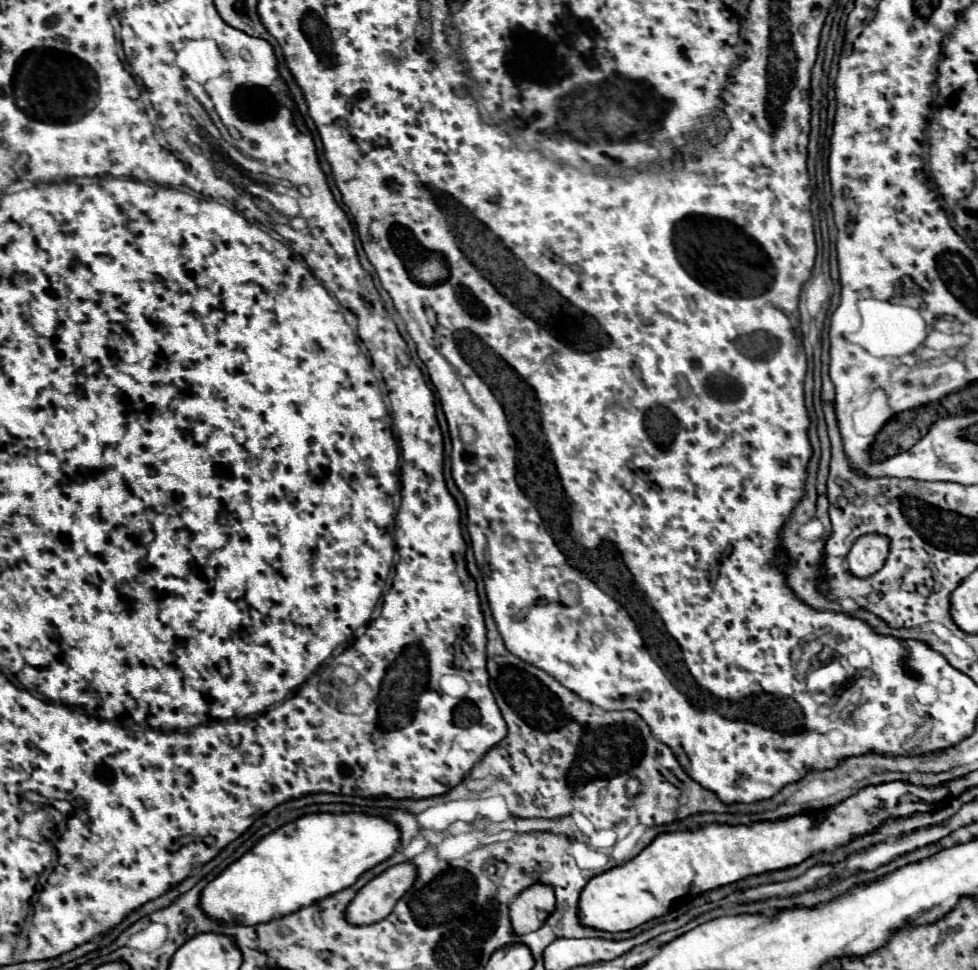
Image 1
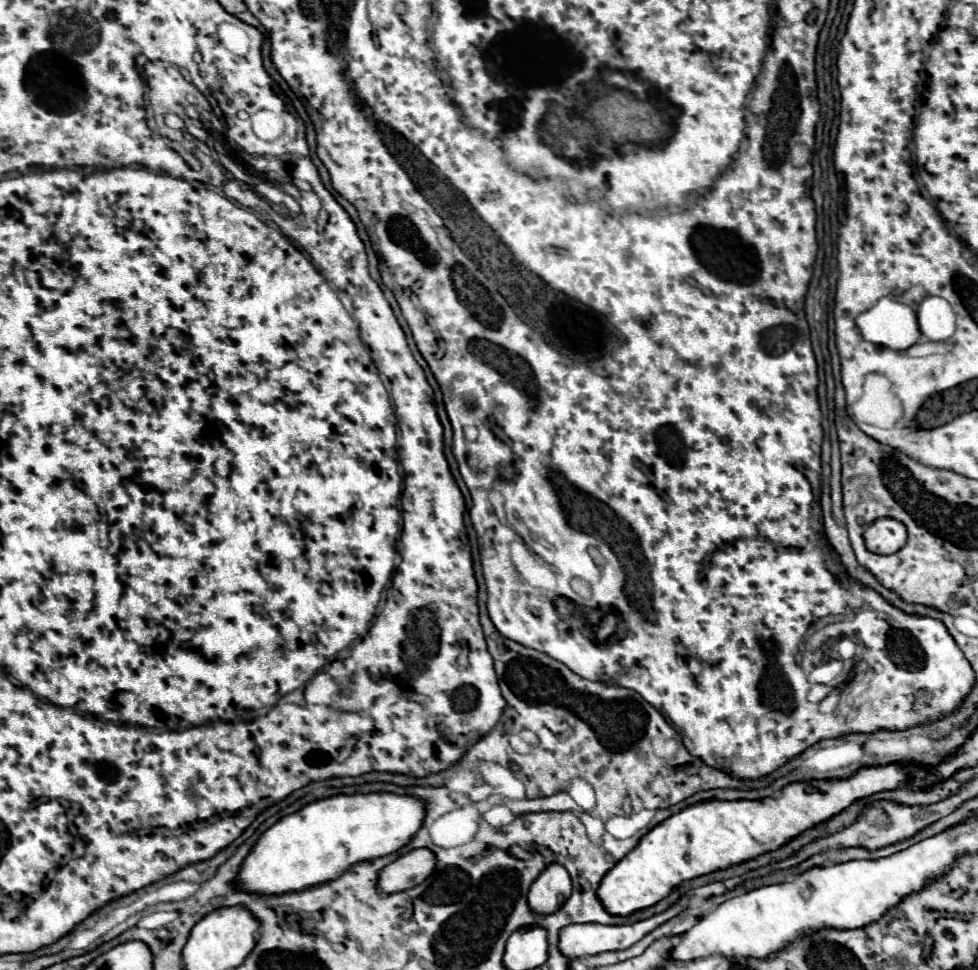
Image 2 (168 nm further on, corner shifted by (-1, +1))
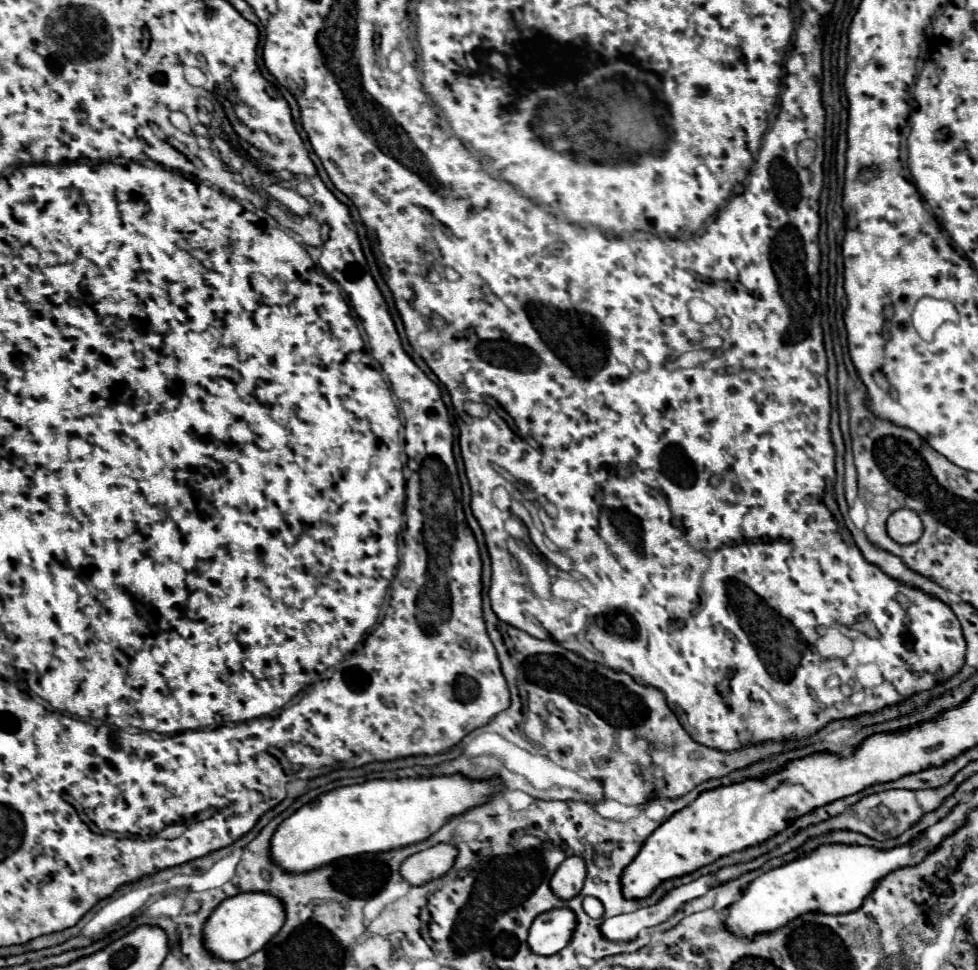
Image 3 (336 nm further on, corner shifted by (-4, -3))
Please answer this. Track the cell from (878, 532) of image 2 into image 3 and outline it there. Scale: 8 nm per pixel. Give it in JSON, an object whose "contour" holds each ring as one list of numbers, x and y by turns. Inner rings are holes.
{"contour":[[912,509,894,511,888,517,888,535,898,543,916,543,922,535,922,519]]}

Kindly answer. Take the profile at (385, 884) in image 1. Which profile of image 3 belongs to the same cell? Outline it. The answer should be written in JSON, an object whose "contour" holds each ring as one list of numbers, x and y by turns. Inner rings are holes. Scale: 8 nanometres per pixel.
{"contour":[[438,843,426,851,420,851,420,853,414,853,412,857,408,857,402,863,400,873,410,885,424,885,424,883,444,875,456,861,456,855,458,855,456,845]]}

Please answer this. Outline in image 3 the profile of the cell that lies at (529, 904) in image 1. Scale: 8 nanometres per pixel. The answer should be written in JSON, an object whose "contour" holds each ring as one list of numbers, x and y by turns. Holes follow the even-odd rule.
{"contour":[[568,857,558,871,554,873,554,877,550,879,550,887,552,891,562,897,562,899,572,899,580,893,582,885,586,879,586,863,584,857]]}

